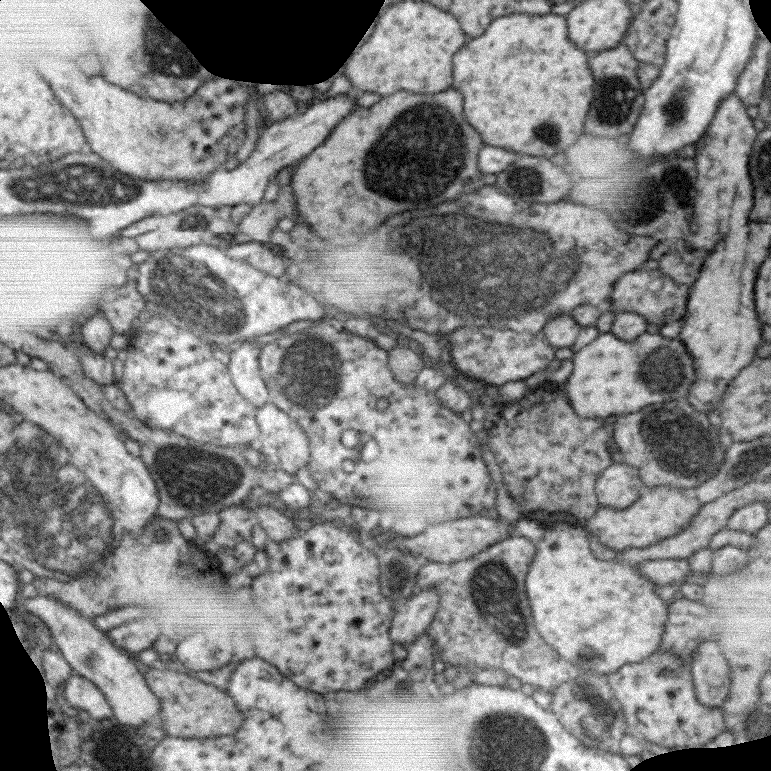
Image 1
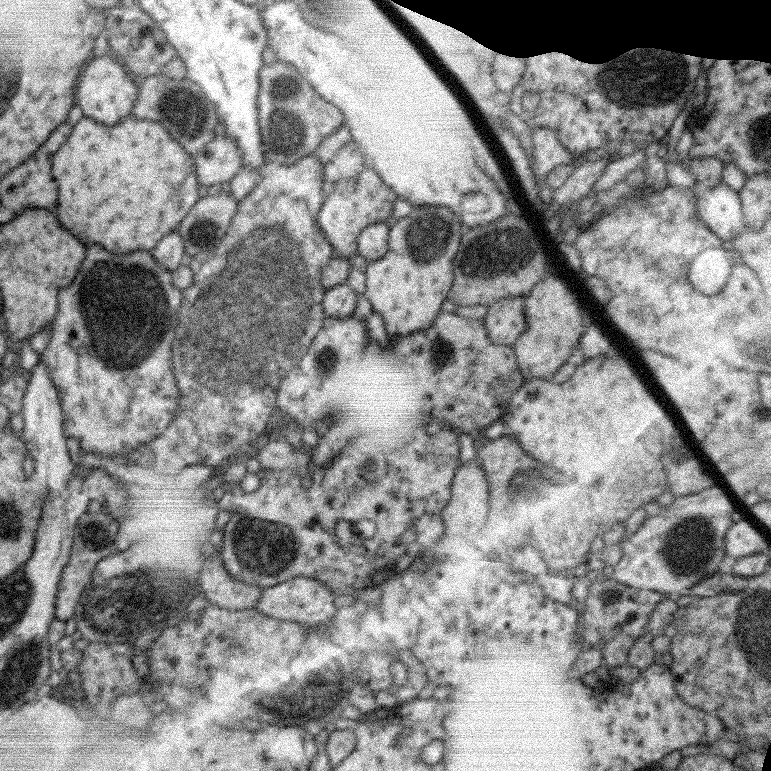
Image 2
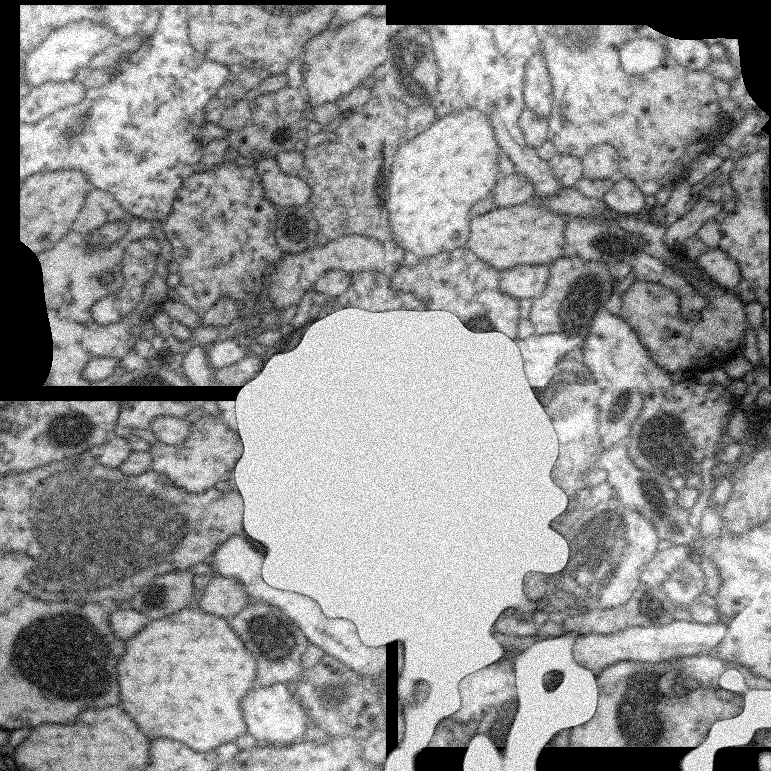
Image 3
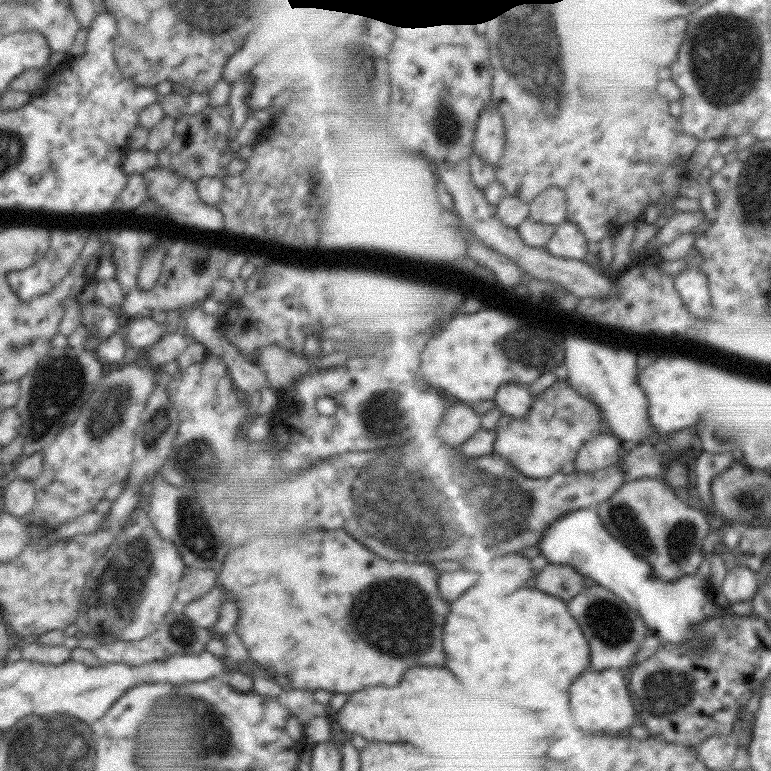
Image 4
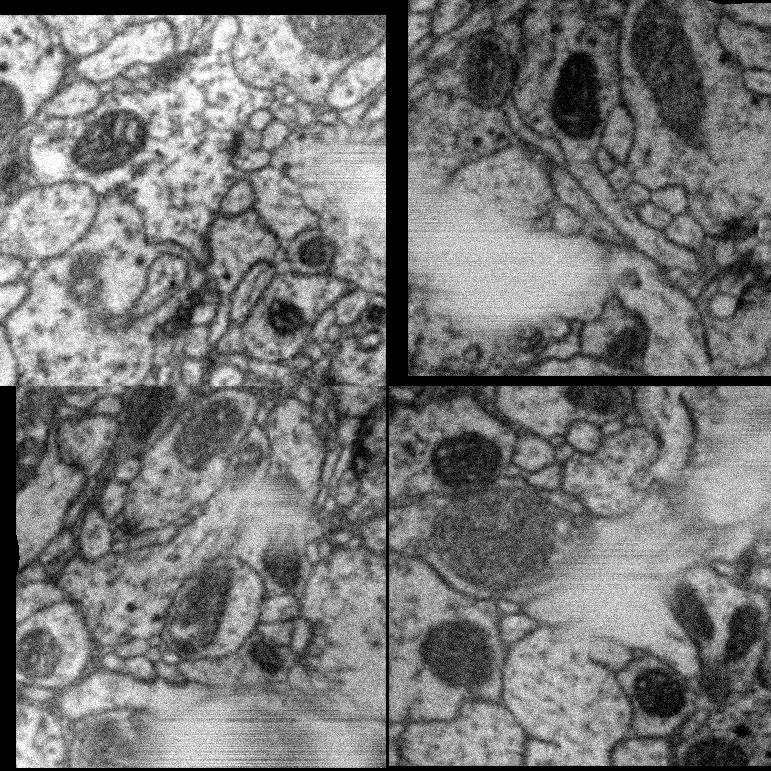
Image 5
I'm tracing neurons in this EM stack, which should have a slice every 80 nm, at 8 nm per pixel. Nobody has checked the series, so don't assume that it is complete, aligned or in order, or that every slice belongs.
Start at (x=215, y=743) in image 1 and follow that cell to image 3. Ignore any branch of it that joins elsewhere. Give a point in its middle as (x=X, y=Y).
(x=135, y=138)

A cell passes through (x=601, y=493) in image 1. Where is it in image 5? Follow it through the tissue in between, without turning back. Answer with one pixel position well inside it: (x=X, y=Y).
(x=586, y=305)

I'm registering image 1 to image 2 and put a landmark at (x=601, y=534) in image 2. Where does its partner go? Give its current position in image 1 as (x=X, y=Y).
(x=473, y=667)

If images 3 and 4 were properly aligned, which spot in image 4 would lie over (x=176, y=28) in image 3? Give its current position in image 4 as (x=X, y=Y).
(x=103, y=47)

